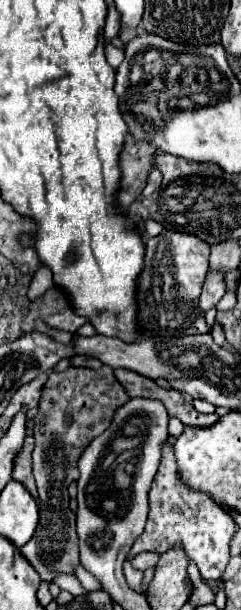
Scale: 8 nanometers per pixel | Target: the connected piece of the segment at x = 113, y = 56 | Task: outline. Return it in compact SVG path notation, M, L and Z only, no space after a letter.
M105 42L105 56L107 56L107 62L117 68L123 60L123 50L121 48L115 48L111 42Z

